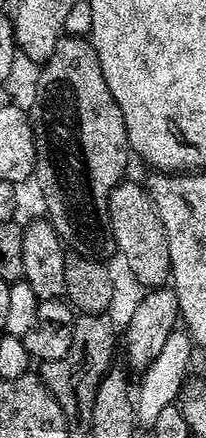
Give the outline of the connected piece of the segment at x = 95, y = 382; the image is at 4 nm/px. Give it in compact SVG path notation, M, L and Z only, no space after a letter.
M83 313L77 317L71 339L71 351L63 359L44 362L39 376L43 384L55 395L59 407L63 407L66 417L84 418L89 406L95 403L95 393L106 371L114 364L113 356L119 353L119 329L113 326L112 316L99 313Z

